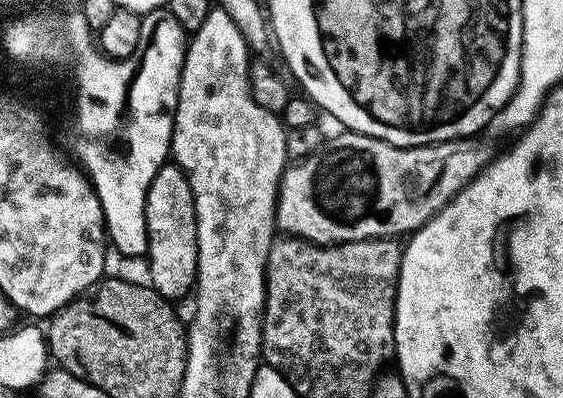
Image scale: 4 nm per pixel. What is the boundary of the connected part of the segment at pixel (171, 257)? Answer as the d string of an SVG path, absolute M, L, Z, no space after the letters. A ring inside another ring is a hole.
M166 164L155 172L155 180L151 180L151 188L147 192L145 201L145 227L149 237L149 278L153 289L159 291L164 298L178 300L185 293L194 289L197 281L197 217L193 193L189 187L187 176L176 164Z

